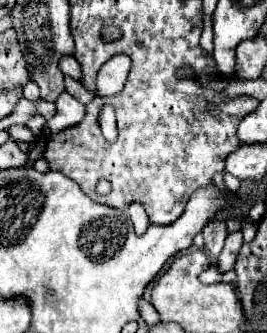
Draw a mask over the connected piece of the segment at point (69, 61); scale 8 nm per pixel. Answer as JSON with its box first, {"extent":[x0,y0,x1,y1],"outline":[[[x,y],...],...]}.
{"extent":[59,56,81,82],"outline":[[[63,56],[61,62],[59,62],[59,68],[63,70],[65,76],[69,76],[69,78],[73,78],[77,82],[81,80],[81,70],[79,70],[79,64],[77,64],[77,60],[73,56]]]}

